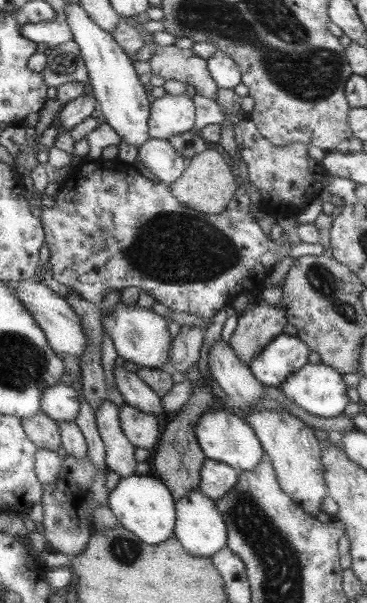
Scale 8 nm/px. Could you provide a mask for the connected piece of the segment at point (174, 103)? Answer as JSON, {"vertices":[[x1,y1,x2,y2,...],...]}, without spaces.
{"vertices":[[165,94,155,99,152,107,152,120,149,122,151,138,172,139,178,134,195,130,197,109,194,97]]}

